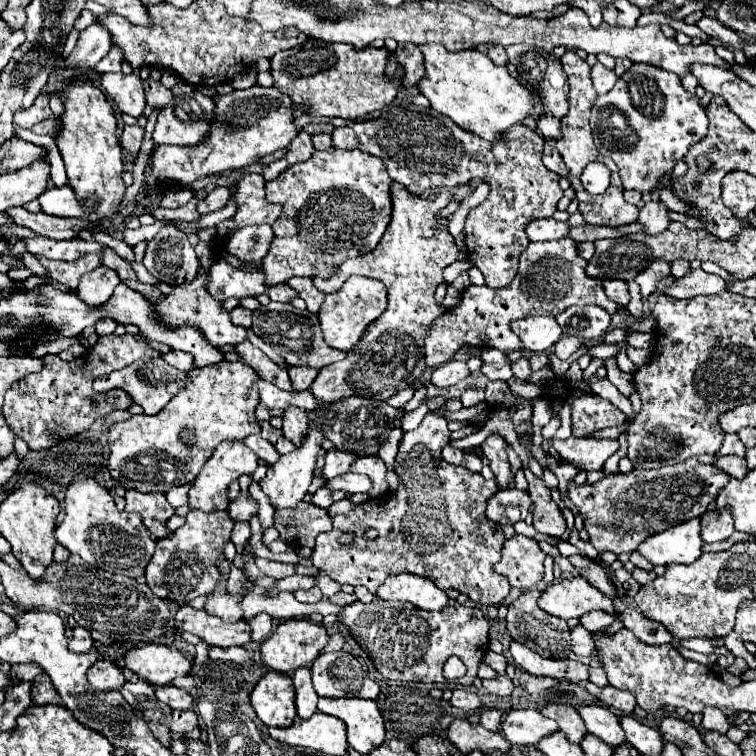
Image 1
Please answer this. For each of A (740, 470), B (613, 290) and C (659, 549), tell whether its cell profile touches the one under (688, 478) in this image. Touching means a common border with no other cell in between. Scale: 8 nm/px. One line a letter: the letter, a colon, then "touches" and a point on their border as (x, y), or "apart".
A: touches (723, 470)
B: apart
C: touches (664, 530)

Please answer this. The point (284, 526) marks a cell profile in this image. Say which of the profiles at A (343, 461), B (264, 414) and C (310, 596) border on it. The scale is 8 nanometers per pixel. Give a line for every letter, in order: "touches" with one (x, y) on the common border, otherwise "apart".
A: apart
B: apart
C: apart

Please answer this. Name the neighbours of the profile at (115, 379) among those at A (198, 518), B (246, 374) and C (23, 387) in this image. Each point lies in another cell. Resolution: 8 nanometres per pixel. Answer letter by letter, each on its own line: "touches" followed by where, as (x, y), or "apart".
A: apart
B: touches (170, 399)
C: touches (117, 369)

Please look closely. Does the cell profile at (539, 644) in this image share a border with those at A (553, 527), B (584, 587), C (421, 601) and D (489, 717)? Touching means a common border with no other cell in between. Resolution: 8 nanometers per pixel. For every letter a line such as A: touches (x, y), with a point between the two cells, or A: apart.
A: apart
B: touches (547, 611)
C: apart
D: apart

